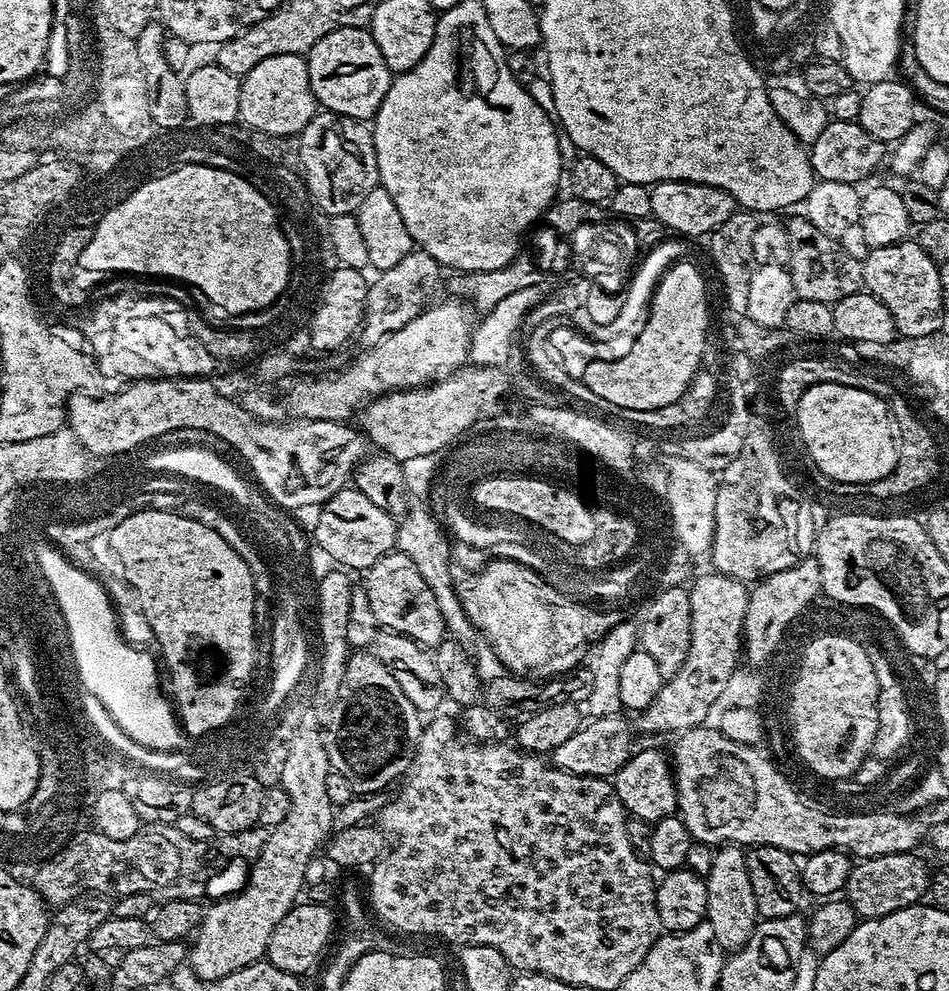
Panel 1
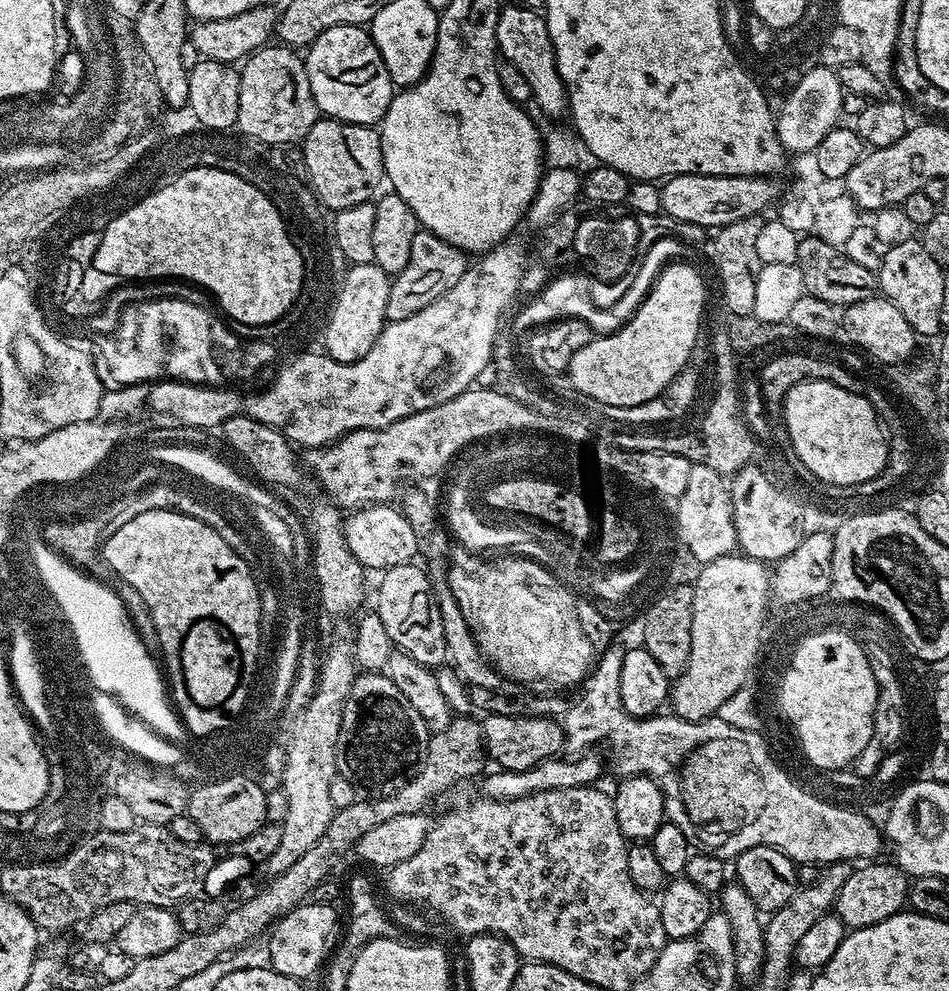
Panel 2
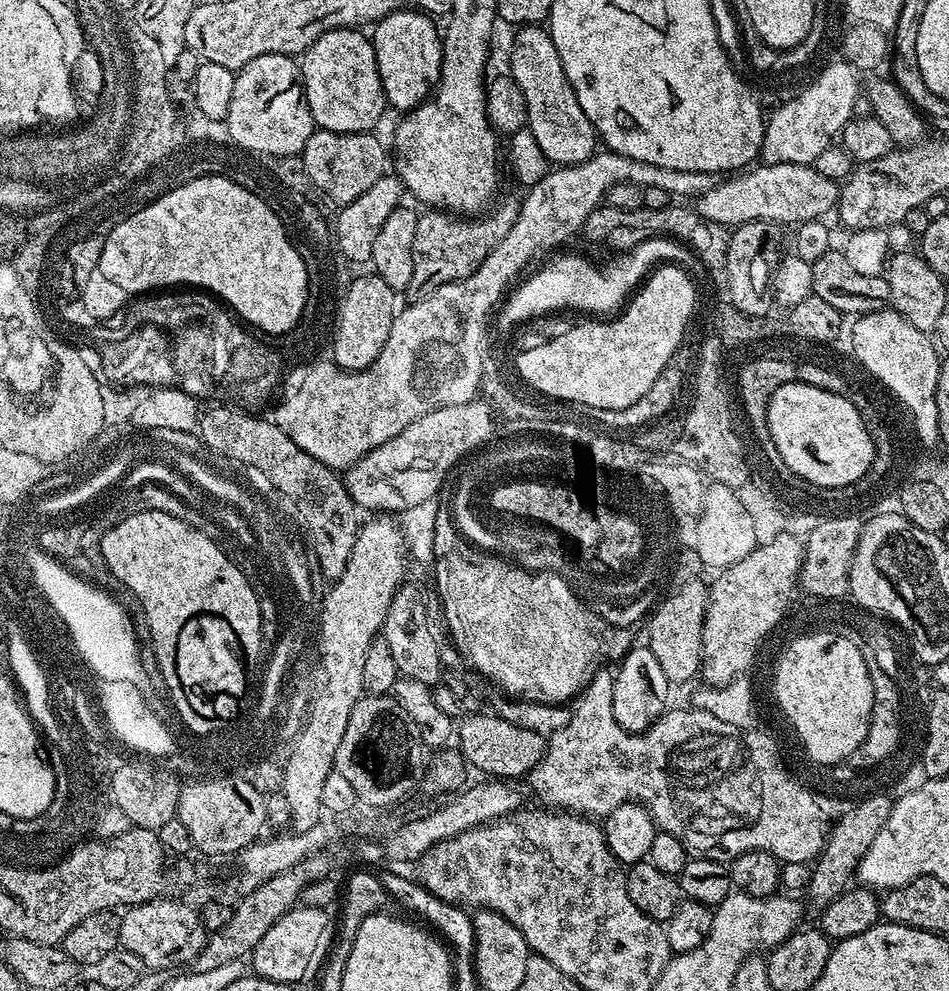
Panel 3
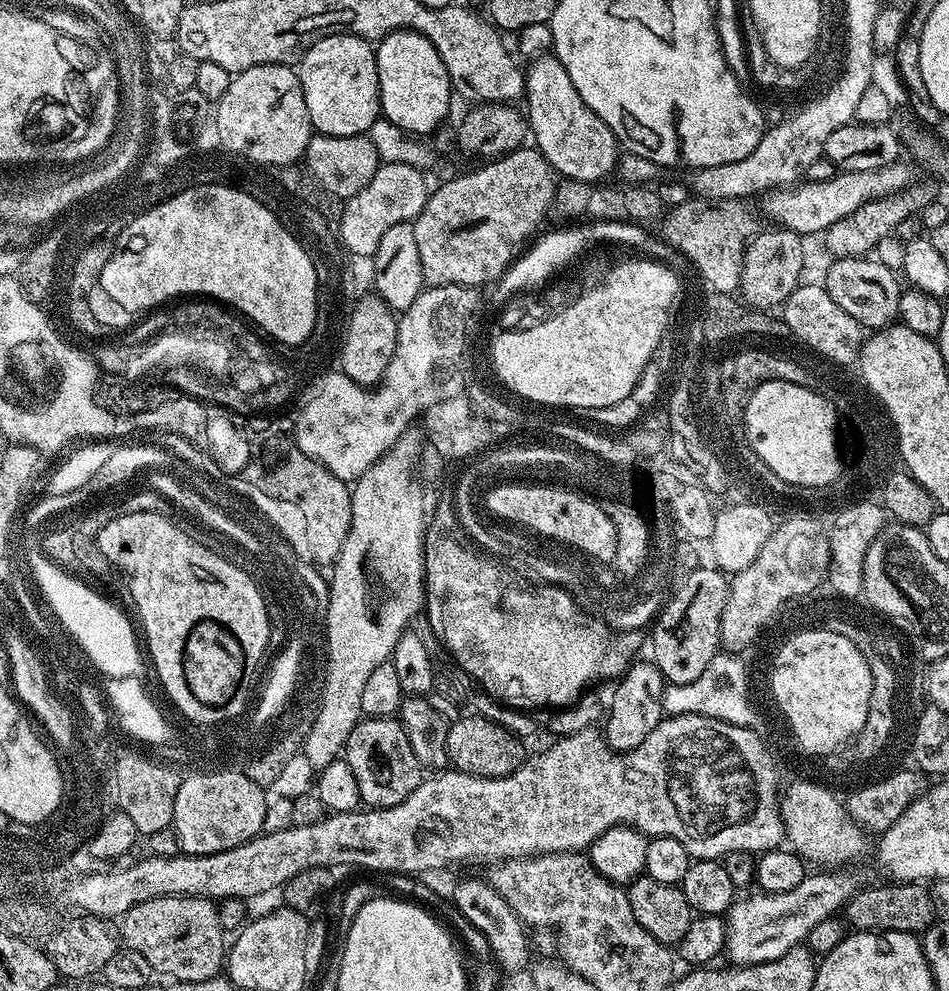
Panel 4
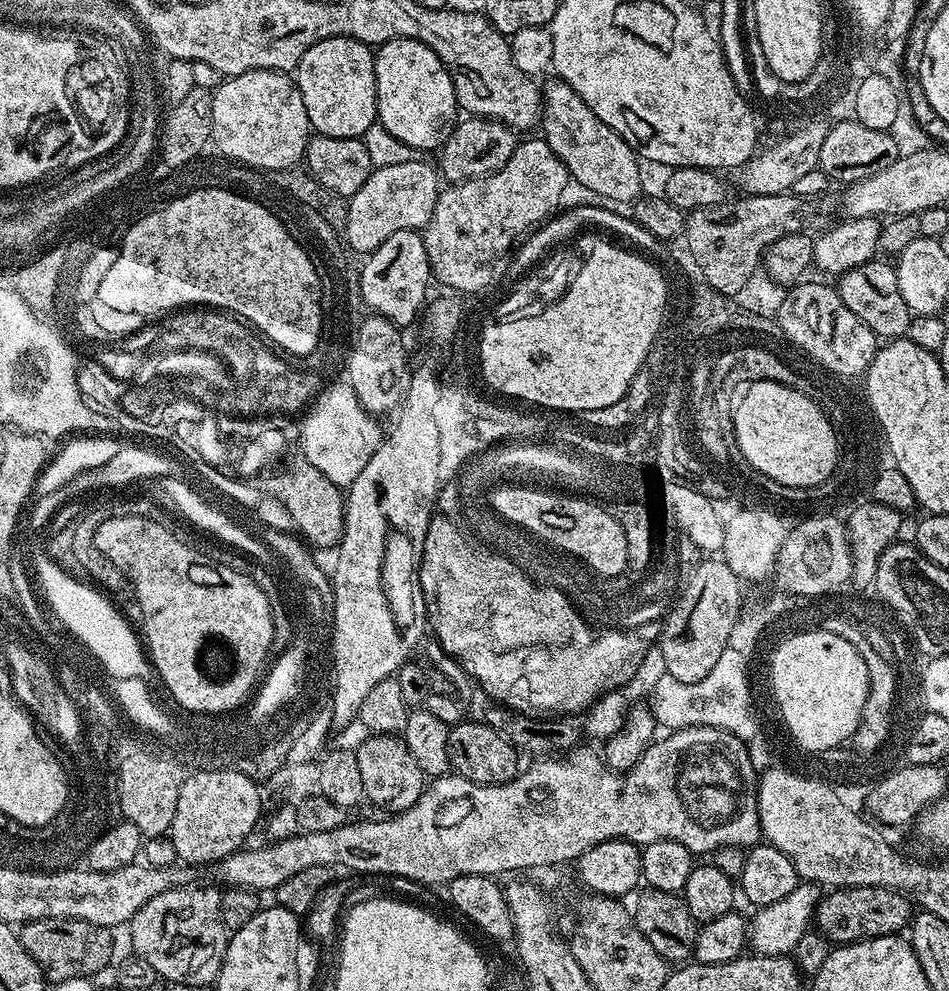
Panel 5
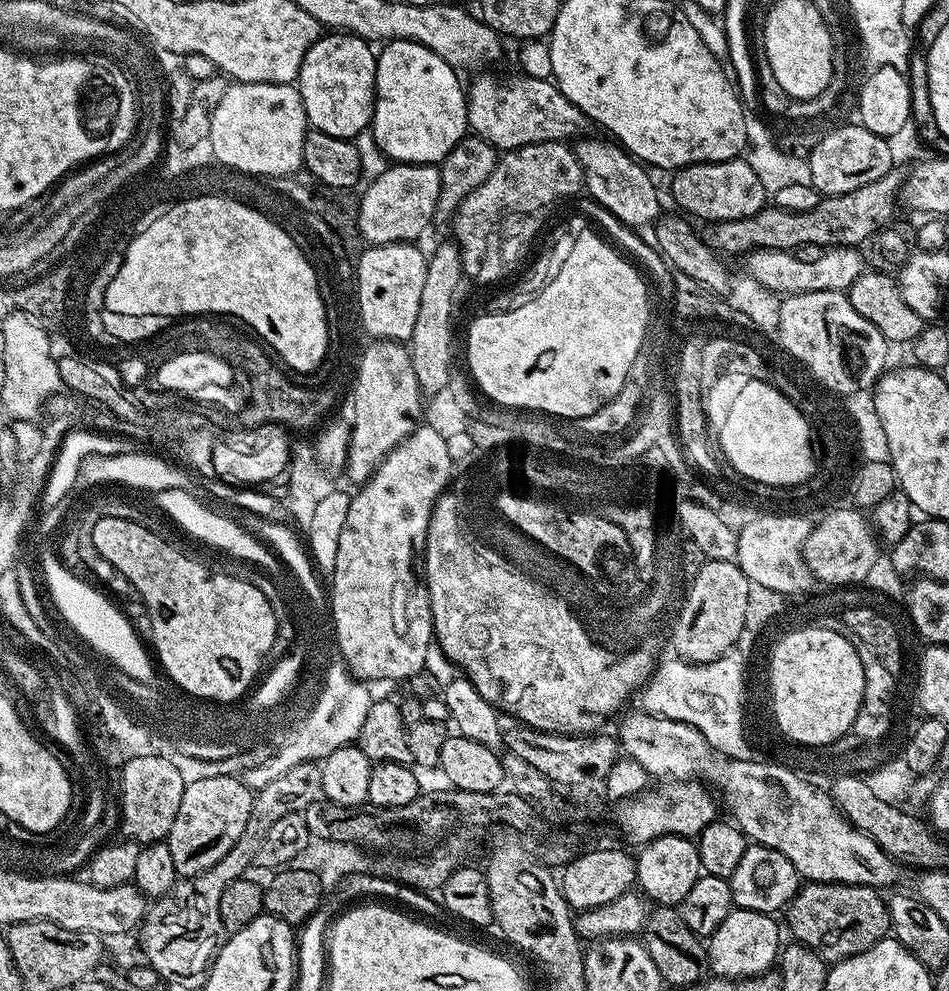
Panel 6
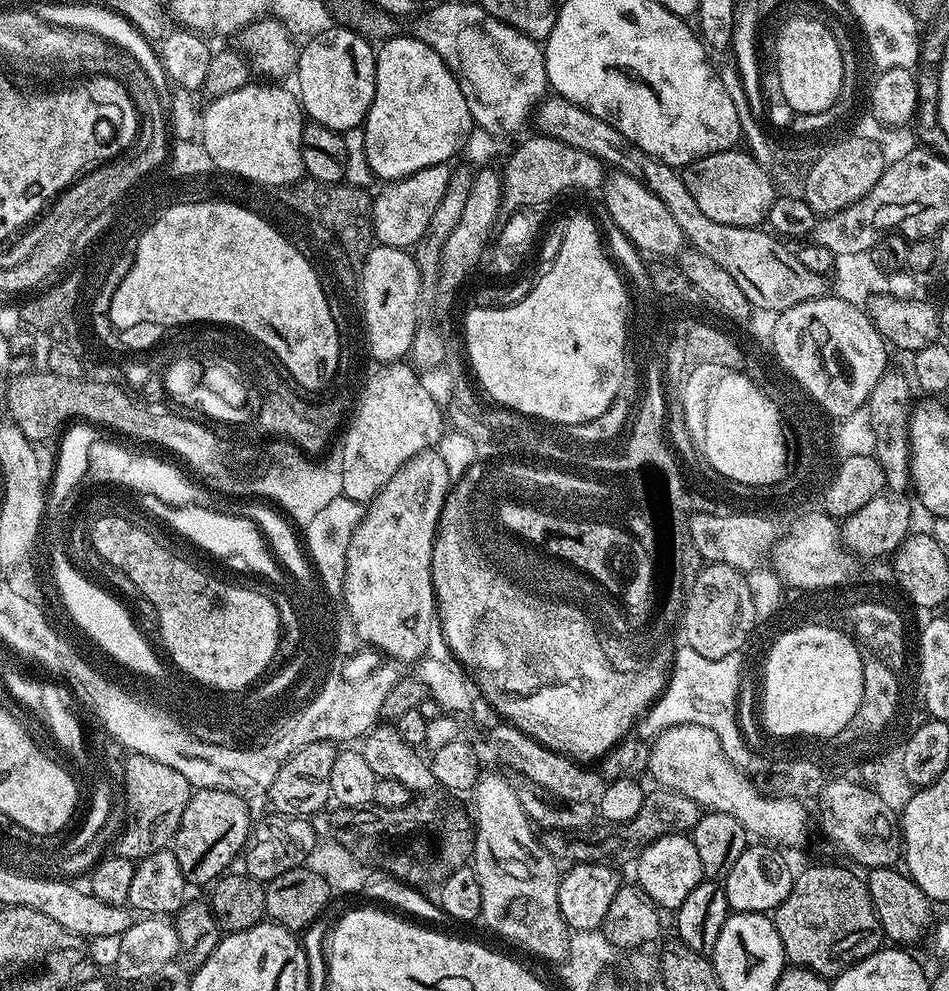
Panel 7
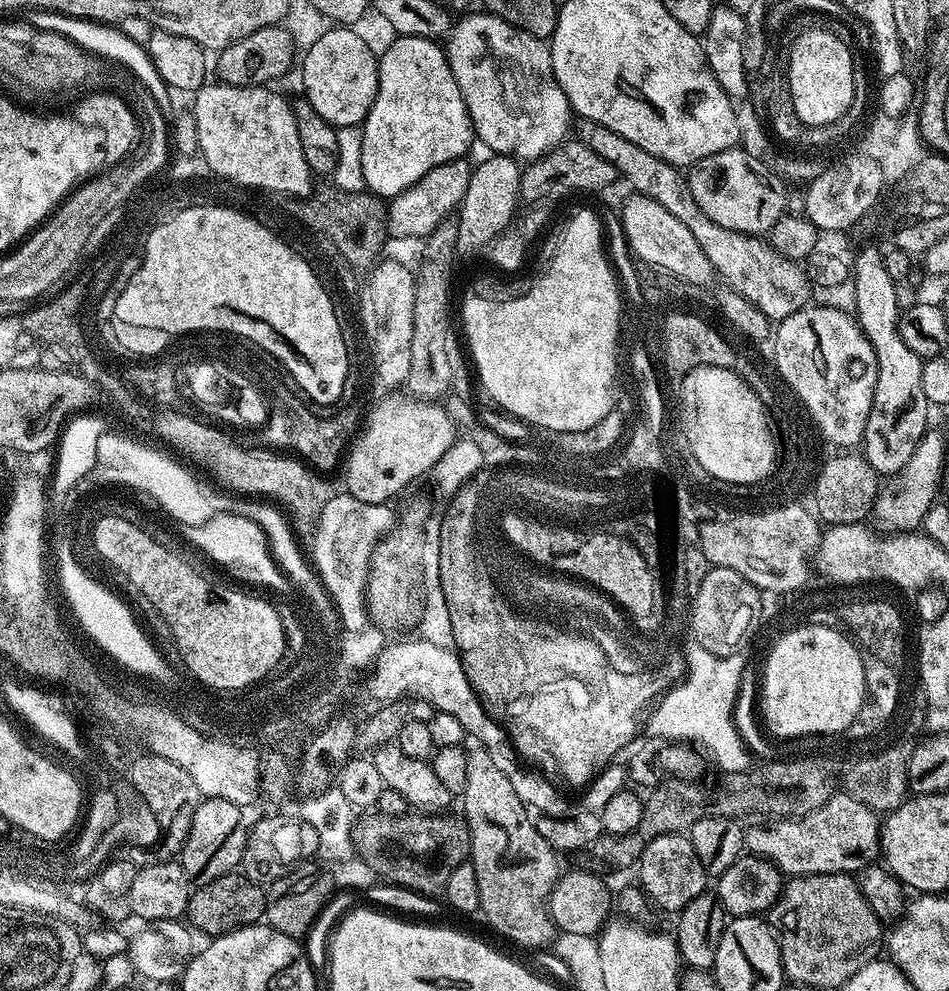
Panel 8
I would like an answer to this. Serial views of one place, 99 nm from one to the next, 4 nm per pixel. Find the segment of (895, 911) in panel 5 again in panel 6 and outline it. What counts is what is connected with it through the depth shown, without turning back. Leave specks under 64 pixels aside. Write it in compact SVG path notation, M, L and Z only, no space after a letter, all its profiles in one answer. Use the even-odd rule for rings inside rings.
M805 883L787 905L787 912L791 939L817 952L829 965L870 950L889 935L892 926L885 897L867 884Z

